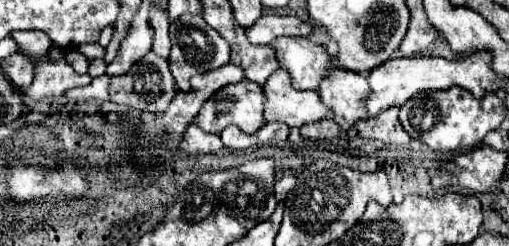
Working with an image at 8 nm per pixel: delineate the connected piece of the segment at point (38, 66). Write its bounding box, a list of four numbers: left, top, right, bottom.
[24,44,90,100]

